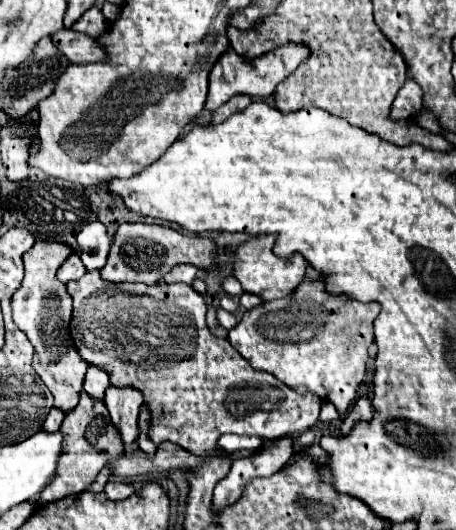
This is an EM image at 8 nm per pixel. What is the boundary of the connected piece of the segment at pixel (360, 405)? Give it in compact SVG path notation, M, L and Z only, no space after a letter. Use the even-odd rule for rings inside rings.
M360 396L360 398L354 402L354 406L350 408L350 412L346 412L346 416L344 416L344 420L342 420L342 426L340 426L342 434L348 432L358 418L364 418L364 420L366 420L366 418L370 418L370 416L372 416L372 400L370 400L370 396Z

